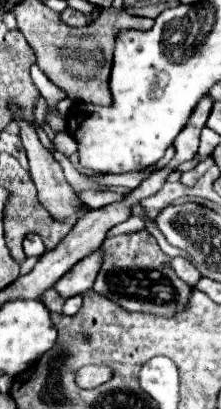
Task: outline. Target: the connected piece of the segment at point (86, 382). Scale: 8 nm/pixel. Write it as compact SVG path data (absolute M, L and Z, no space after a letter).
M86 366L76 374L76 384L80 388L96 388L98 384L104 384L104 380L110 378L110 370L104 366Z

